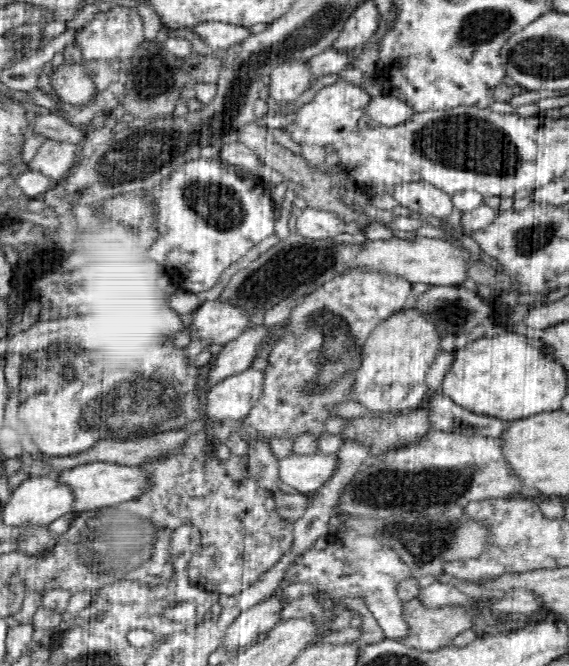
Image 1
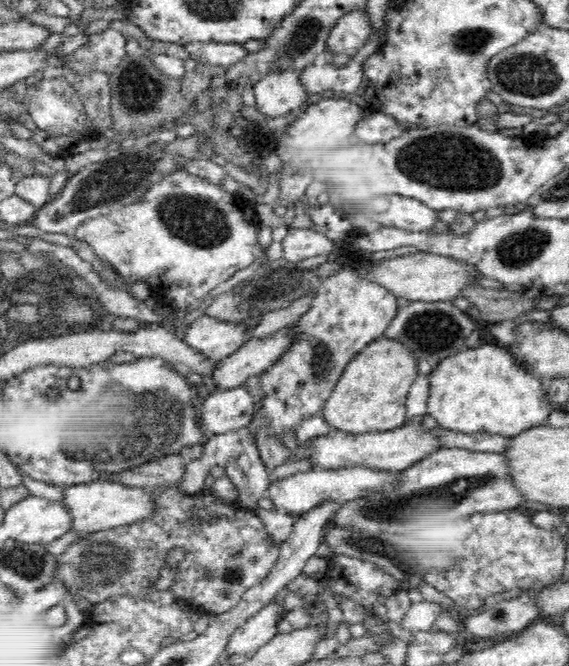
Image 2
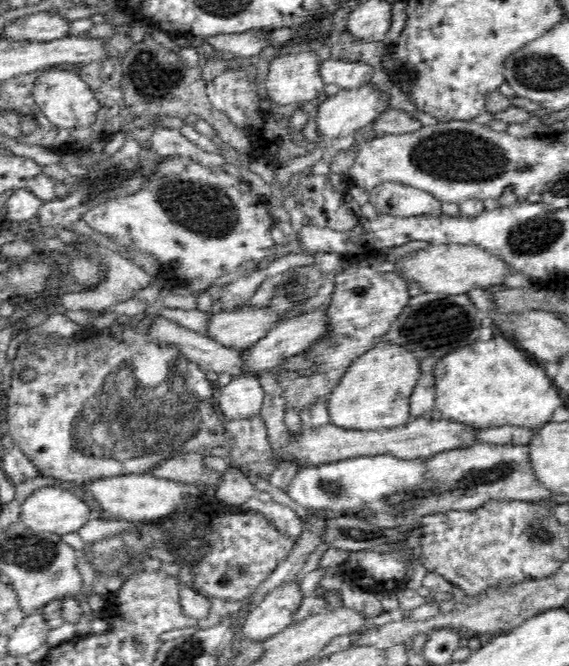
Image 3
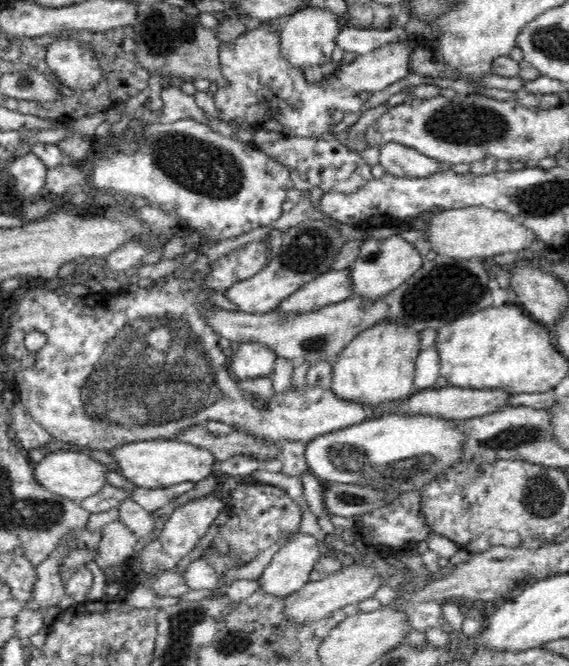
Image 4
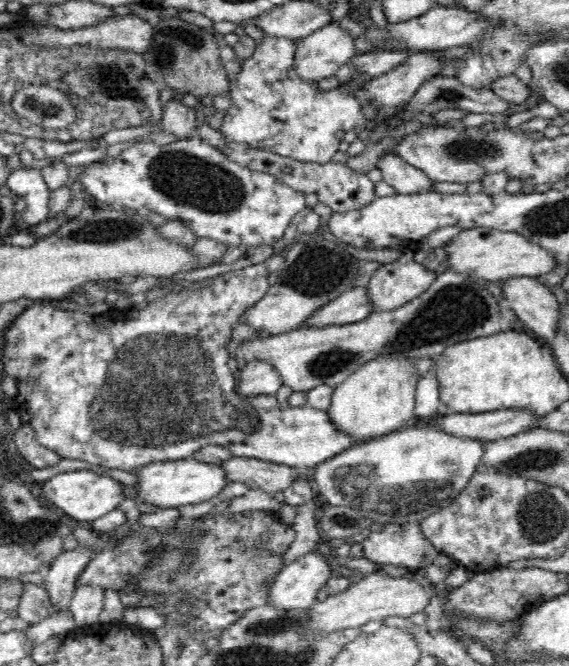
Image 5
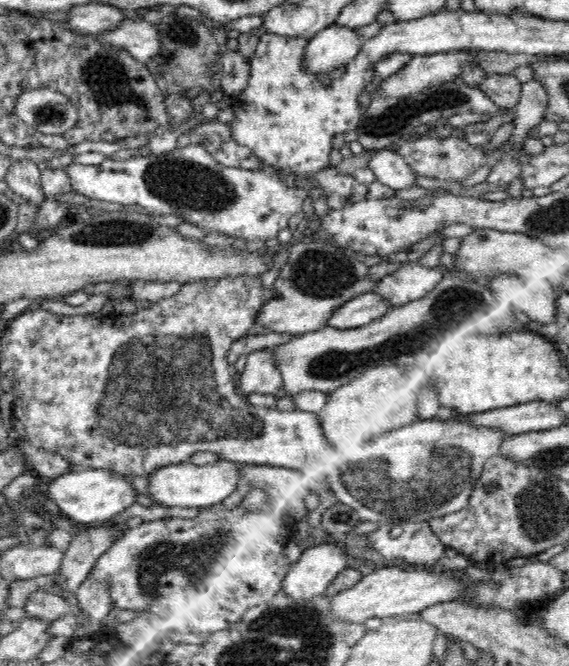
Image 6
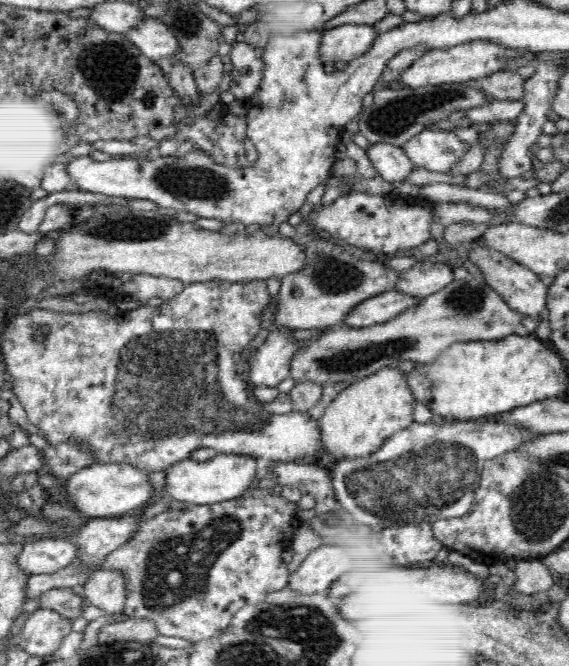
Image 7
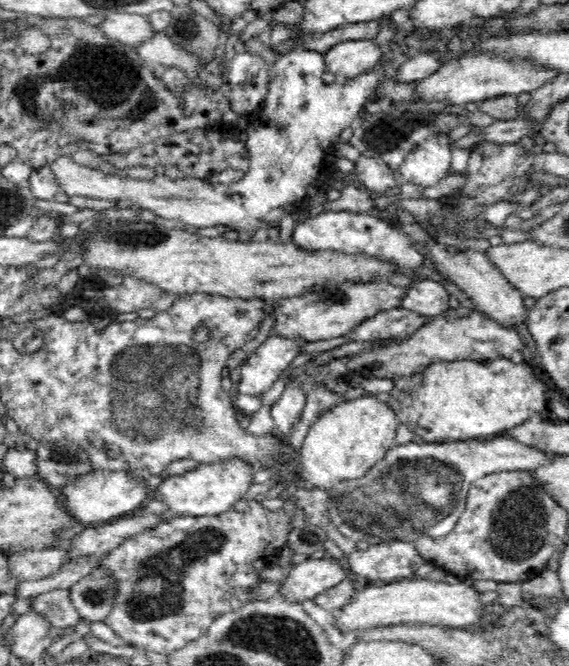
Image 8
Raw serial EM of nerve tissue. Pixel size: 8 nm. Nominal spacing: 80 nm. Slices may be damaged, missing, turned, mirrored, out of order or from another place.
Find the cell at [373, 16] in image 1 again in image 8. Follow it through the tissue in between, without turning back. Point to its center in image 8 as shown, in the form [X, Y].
[444, 9]

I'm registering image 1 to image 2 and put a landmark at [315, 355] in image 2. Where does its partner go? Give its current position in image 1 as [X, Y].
[332, 336]

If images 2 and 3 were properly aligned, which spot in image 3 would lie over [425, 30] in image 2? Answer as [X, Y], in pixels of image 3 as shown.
[434, 23]

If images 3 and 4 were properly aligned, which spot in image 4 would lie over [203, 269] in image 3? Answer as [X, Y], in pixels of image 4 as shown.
[210, 235]

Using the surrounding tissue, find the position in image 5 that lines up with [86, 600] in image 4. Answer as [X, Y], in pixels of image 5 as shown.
[86, 620]

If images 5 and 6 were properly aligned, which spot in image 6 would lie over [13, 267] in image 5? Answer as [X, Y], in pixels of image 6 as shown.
[9, 270]

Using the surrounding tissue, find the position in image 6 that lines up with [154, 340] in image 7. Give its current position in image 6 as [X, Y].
[150, 343]

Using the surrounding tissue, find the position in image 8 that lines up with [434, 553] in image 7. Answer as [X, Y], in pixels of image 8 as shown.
[413, 572]

